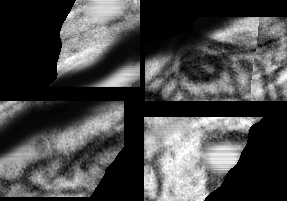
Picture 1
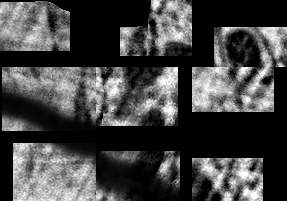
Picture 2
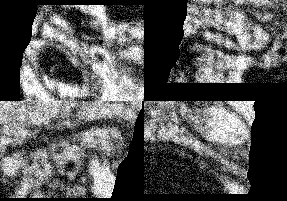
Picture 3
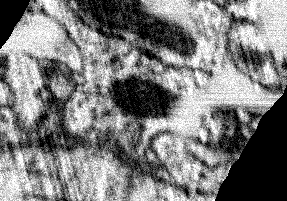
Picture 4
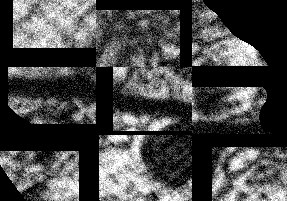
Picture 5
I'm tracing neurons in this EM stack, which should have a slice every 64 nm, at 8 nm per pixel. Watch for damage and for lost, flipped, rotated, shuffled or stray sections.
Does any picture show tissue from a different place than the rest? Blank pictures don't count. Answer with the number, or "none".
1

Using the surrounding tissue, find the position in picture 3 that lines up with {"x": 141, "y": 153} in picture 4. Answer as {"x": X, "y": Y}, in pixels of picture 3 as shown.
{"x": 276, "y": 25}

